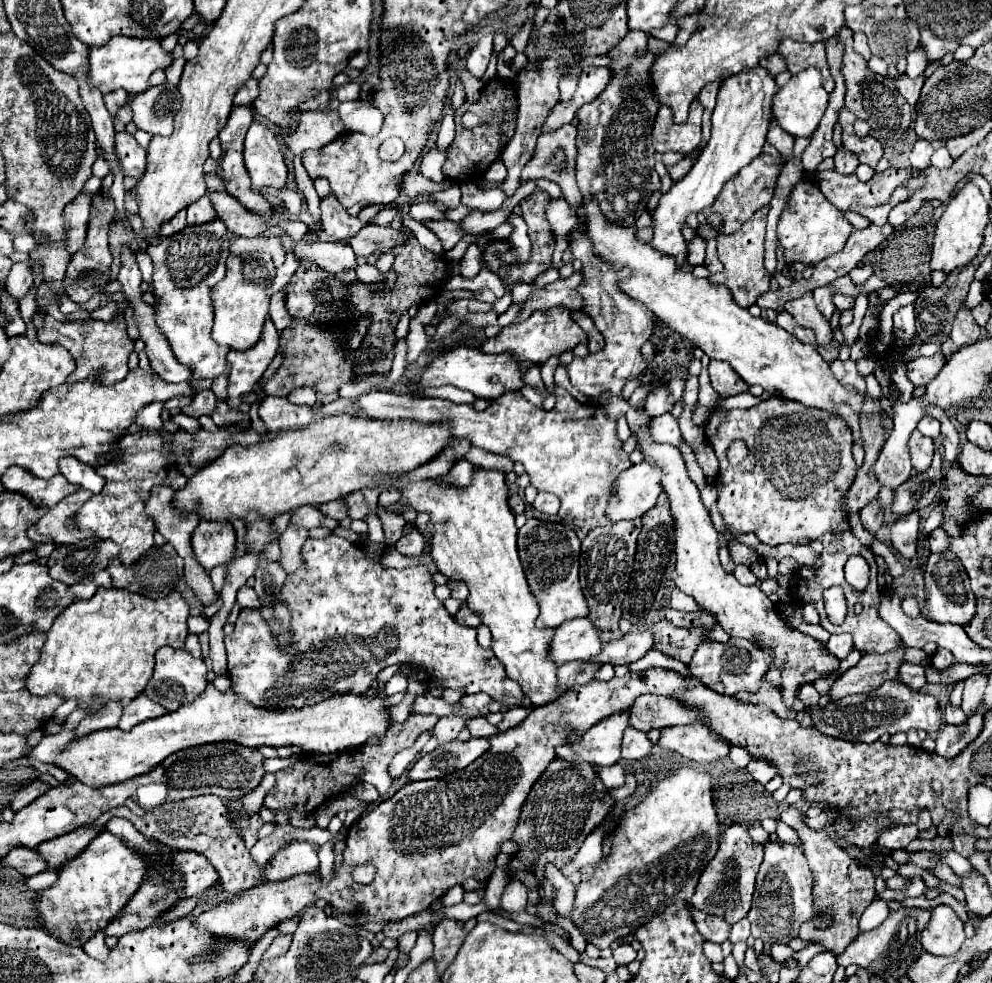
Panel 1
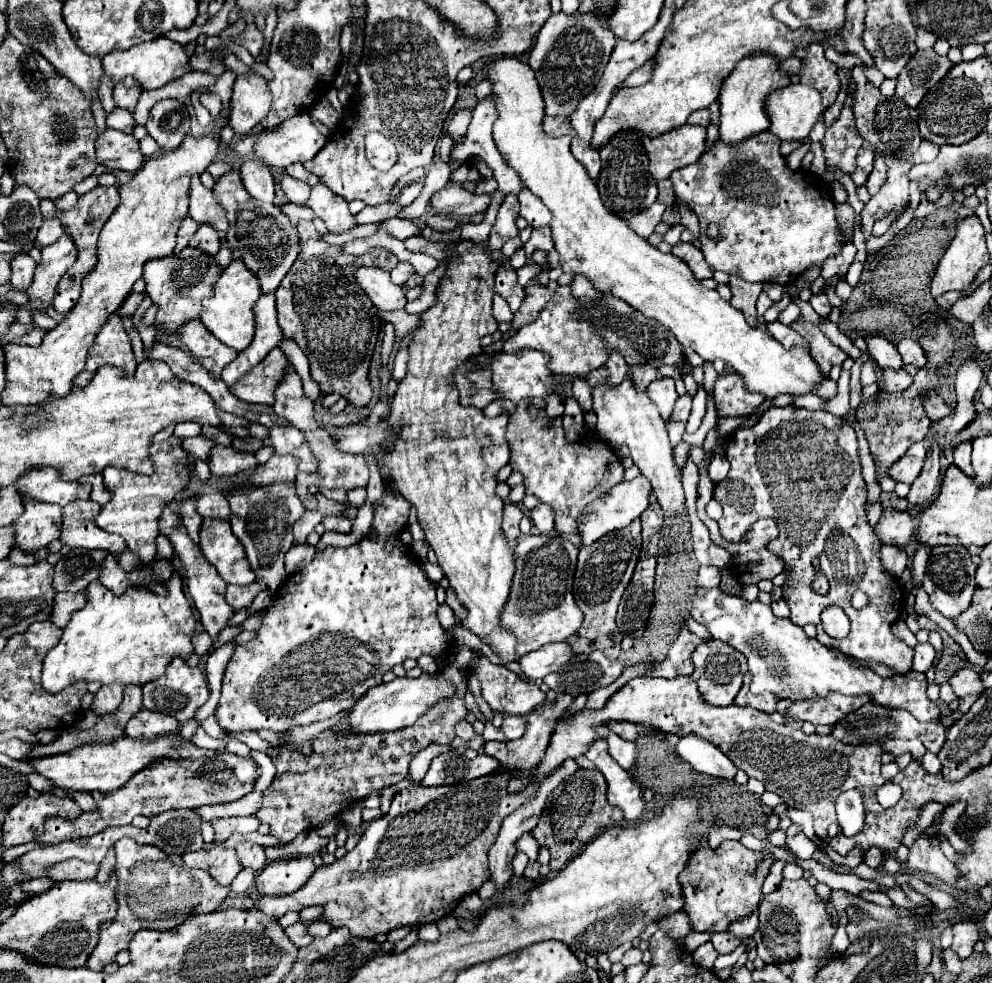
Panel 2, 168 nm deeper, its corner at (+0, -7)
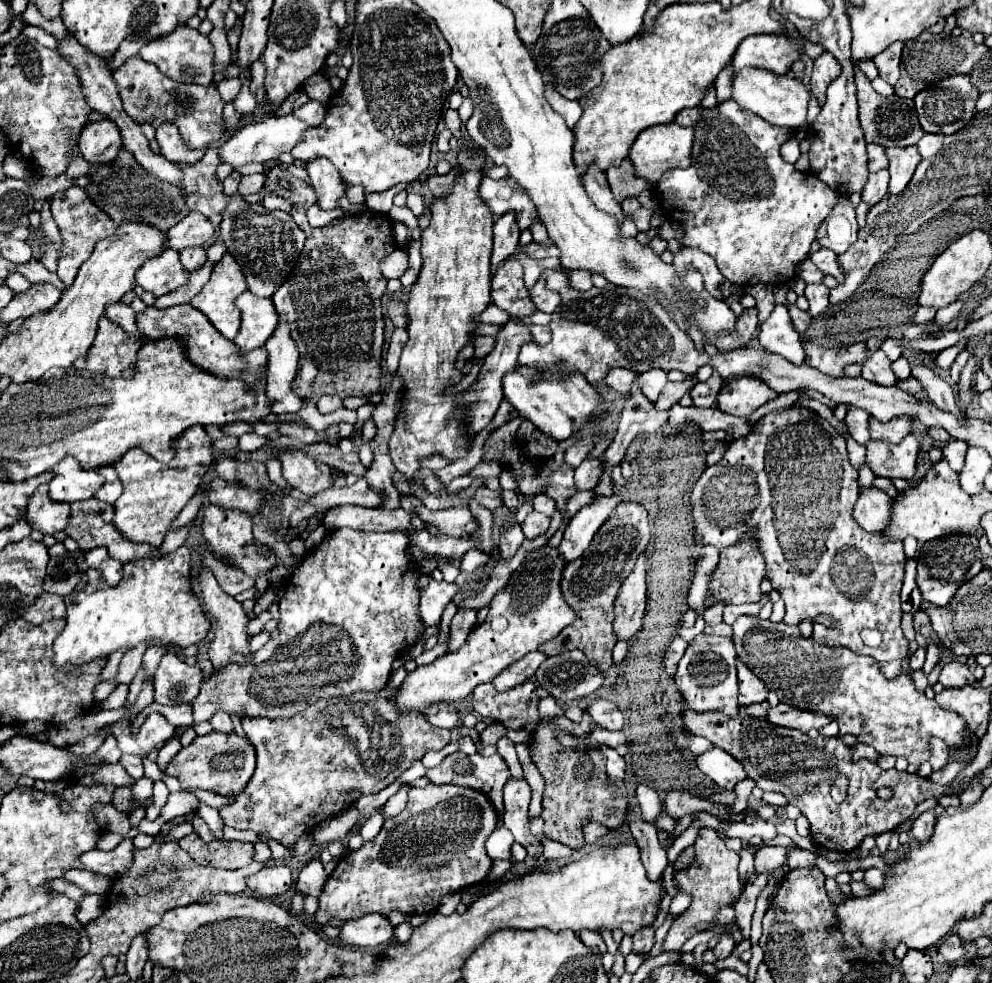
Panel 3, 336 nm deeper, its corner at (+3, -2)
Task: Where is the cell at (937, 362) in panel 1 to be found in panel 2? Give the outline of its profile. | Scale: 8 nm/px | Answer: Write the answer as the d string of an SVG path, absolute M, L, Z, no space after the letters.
M883 370L885 378L885 392L903 392L911 386L913 376L905 370Z

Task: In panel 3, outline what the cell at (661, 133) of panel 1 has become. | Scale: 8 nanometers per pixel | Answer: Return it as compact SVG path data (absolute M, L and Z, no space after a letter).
M666 123L666 125L656 125L656 127L648 127L644 129L638 139L634 141L632 149L630 149L630 161L634 165L634 175L636 177L642 177L646 179L650 185L654 185L662 173L666 173L668 169L676 169L676 167L688 167L692 157L692 137L694 137L694 131L692 127L686 129L686 127L680 127L678 123Z

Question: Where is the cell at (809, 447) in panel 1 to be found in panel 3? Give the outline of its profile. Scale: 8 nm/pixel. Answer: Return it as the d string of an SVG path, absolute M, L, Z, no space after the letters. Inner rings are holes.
M788 407L760 419L748 437L732 441L720 463L700 475L690 493L694 535L698 535L704 545L726 549L736 545L746 529L754 529L758 549L766 559L766 579L786 605L782 621L786 625L812 621L814 641L822 645L842 645L858 655L868 655L880 663L884 677L894 679L900 675L900 665L908 655L908 643L900 629L900 589L906 555L902 541L884 541L878 533L866 533L854 523L852 509L858 501L858 491L858 471L848 463L844 437L830 425L826 429L822 419L812 411ZM820 613L830 615L836 627L816 623ZM860 629L882 631L882 645L876 649L866 647L860 639Z

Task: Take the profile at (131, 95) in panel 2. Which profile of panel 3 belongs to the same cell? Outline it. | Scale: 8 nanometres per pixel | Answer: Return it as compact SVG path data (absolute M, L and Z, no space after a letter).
M138 55L128 57L122 67L114 71L116 85L120 89L120 99L124 105L124 111L136 121L136 123L150 123L160 125L166 121L176 119L176 125L192 149L198 147L210 147L222 139L226 133L226 123L222 117L224 103L220 99L220 93L214 85L190 85L190 83L178 83L158 71L156 65L146 63Z

